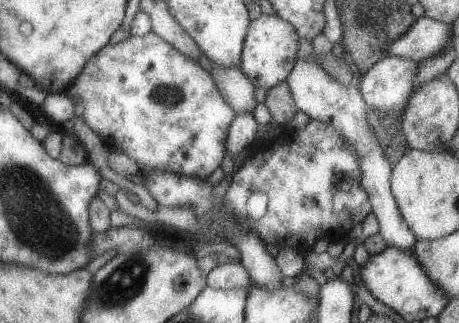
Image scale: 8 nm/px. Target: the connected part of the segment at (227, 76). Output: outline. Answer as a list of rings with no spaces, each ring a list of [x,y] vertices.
[[[213,66],[212,77],[224,101],[237,115],[253,113],[258,103],[255,101],[256,86],[239,67],[224,69]]]

